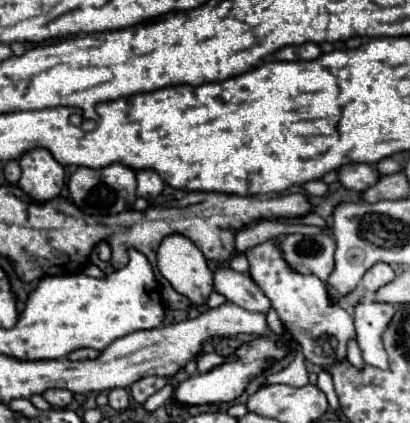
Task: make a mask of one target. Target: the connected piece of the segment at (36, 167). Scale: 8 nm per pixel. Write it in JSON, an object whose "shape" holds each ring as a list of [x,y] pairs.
{"shape":[[[33,149],[21,155],[21,179],[19,187],[35,201],[49,201],[61,193],[65,181],[65,169],[47,149]]]}

